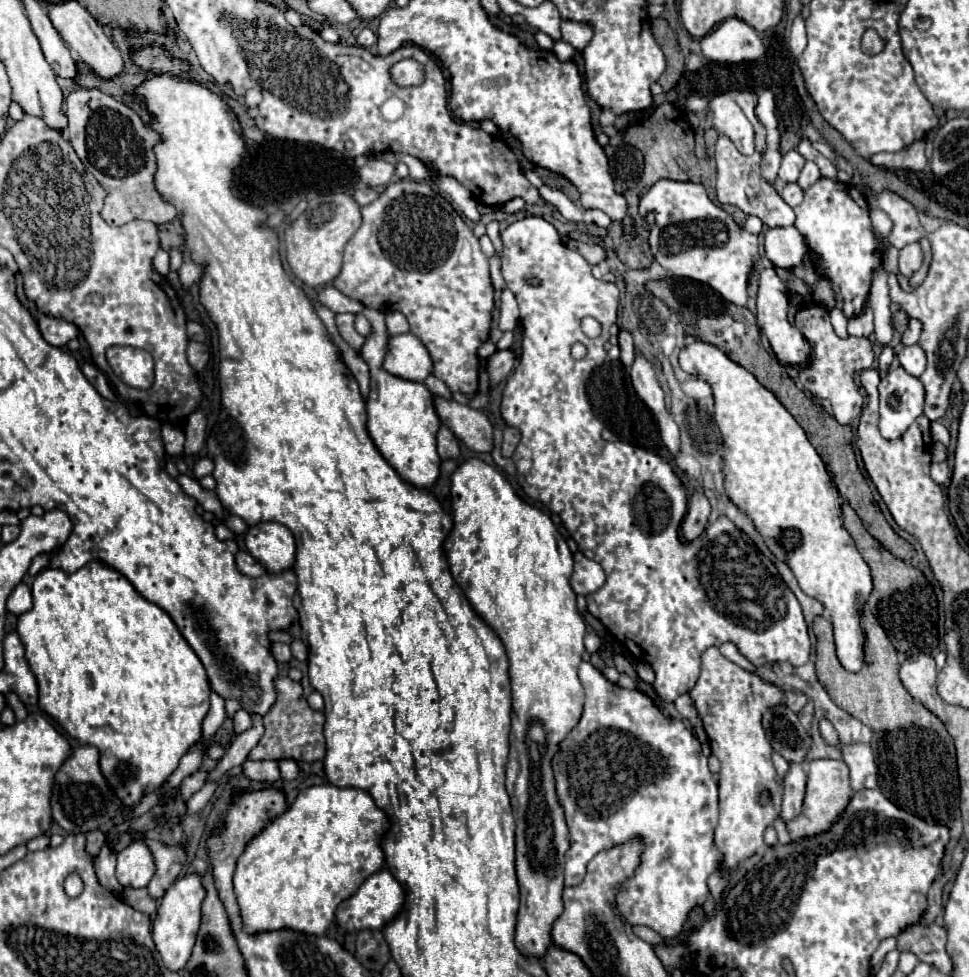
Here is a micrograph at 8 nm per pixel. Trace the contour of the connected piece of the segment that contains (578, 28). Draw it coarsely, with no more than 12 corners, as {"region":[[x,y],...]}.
{"region":[[575,20],[561,22],[561,34],[573,48],[583,50],[593,28]]}

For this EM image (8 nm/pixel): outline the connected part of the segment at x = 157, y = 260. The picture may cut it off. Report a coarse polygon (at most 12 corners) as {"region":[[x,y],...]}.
{"region":[[159,250],[153,258],[153,268],[167,276],[169,254]]}

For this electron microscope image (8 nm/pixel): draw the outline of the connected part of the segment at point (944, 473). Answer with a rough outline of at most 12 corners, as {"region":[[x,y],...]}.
{"region":[[947,462],[931,464],[931,478],[945,484],[951,478]]}

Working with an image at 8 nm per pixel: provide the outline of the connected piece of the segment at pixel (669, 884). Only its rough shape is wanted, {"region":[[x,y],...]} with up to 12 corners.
{"region":[[581,662],[551,760],[565,886],[641,836],[629,924],[677,938],[721,868],[699,740]]}

